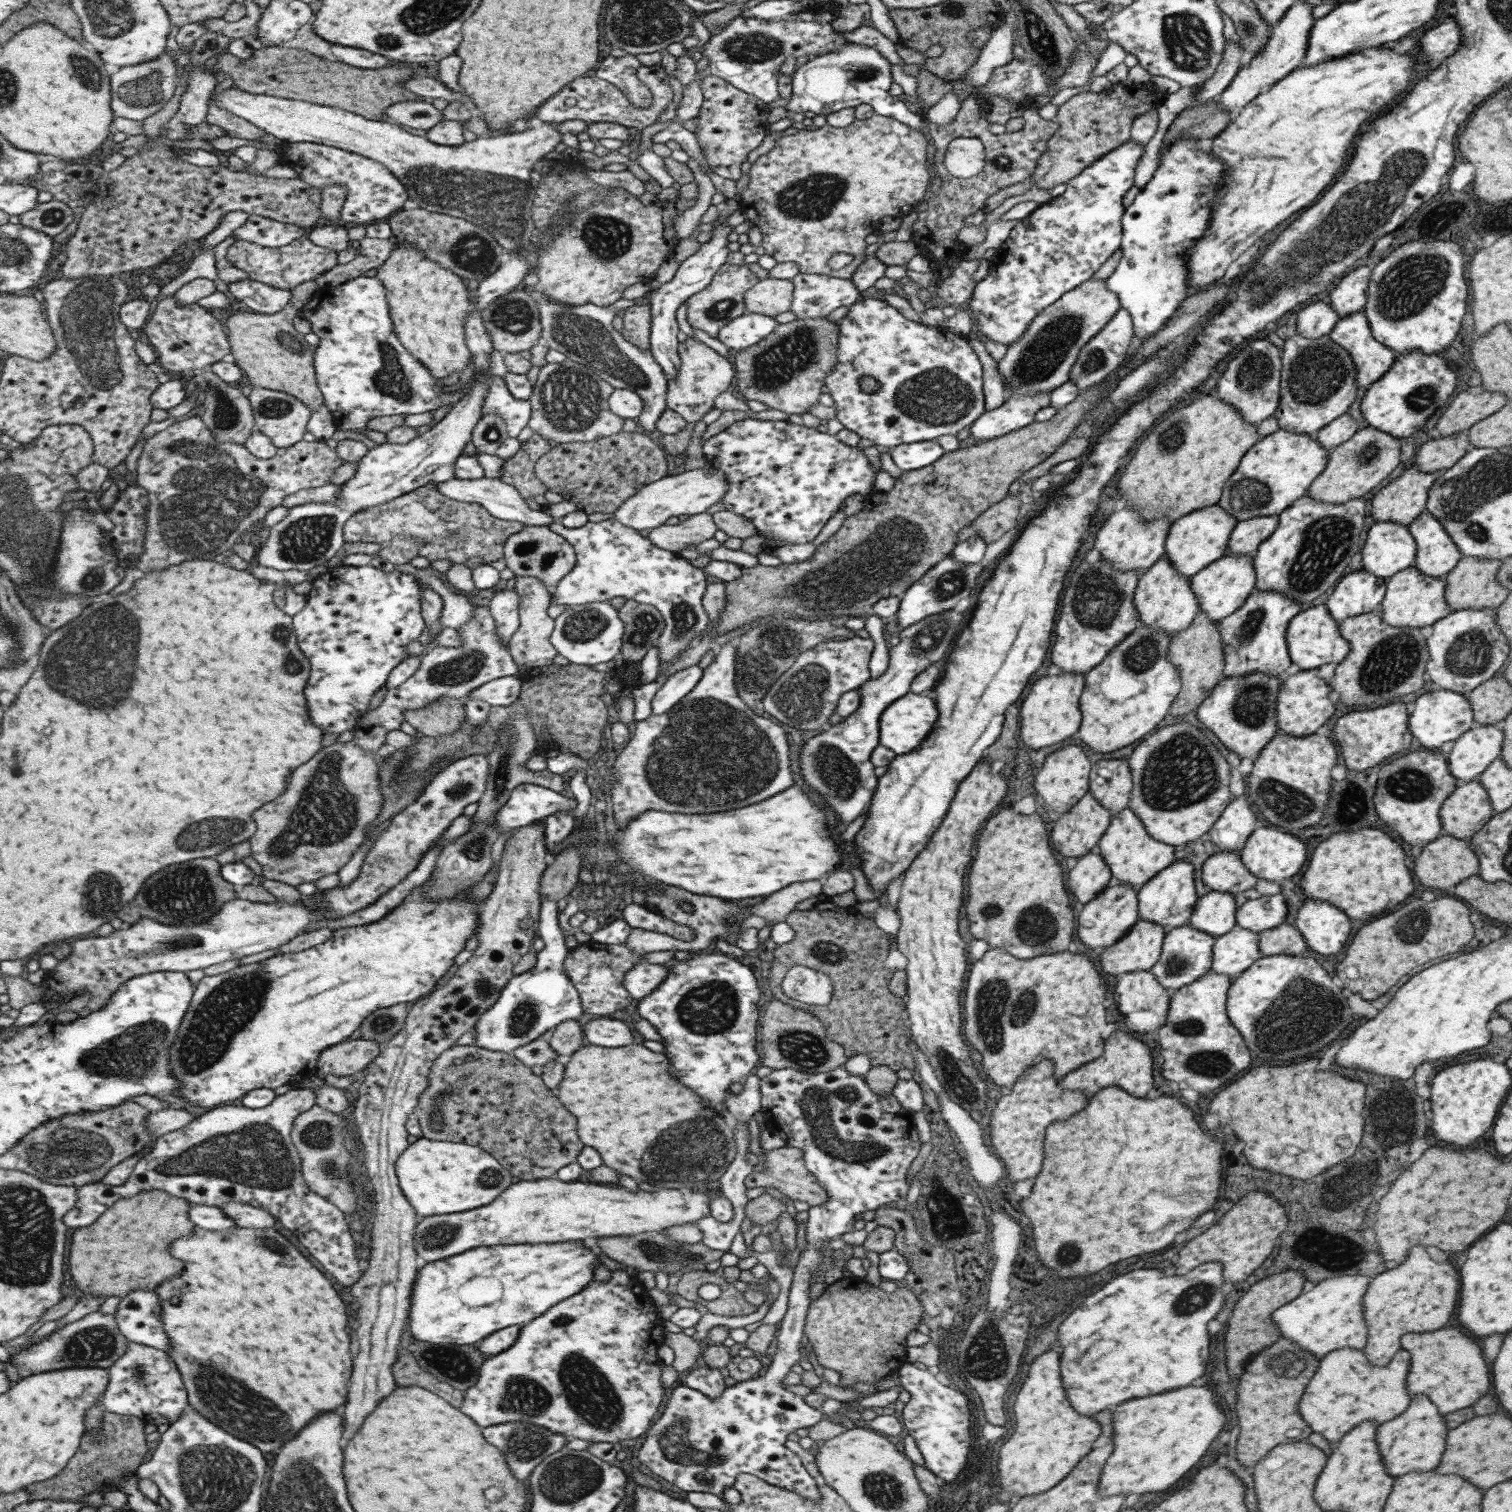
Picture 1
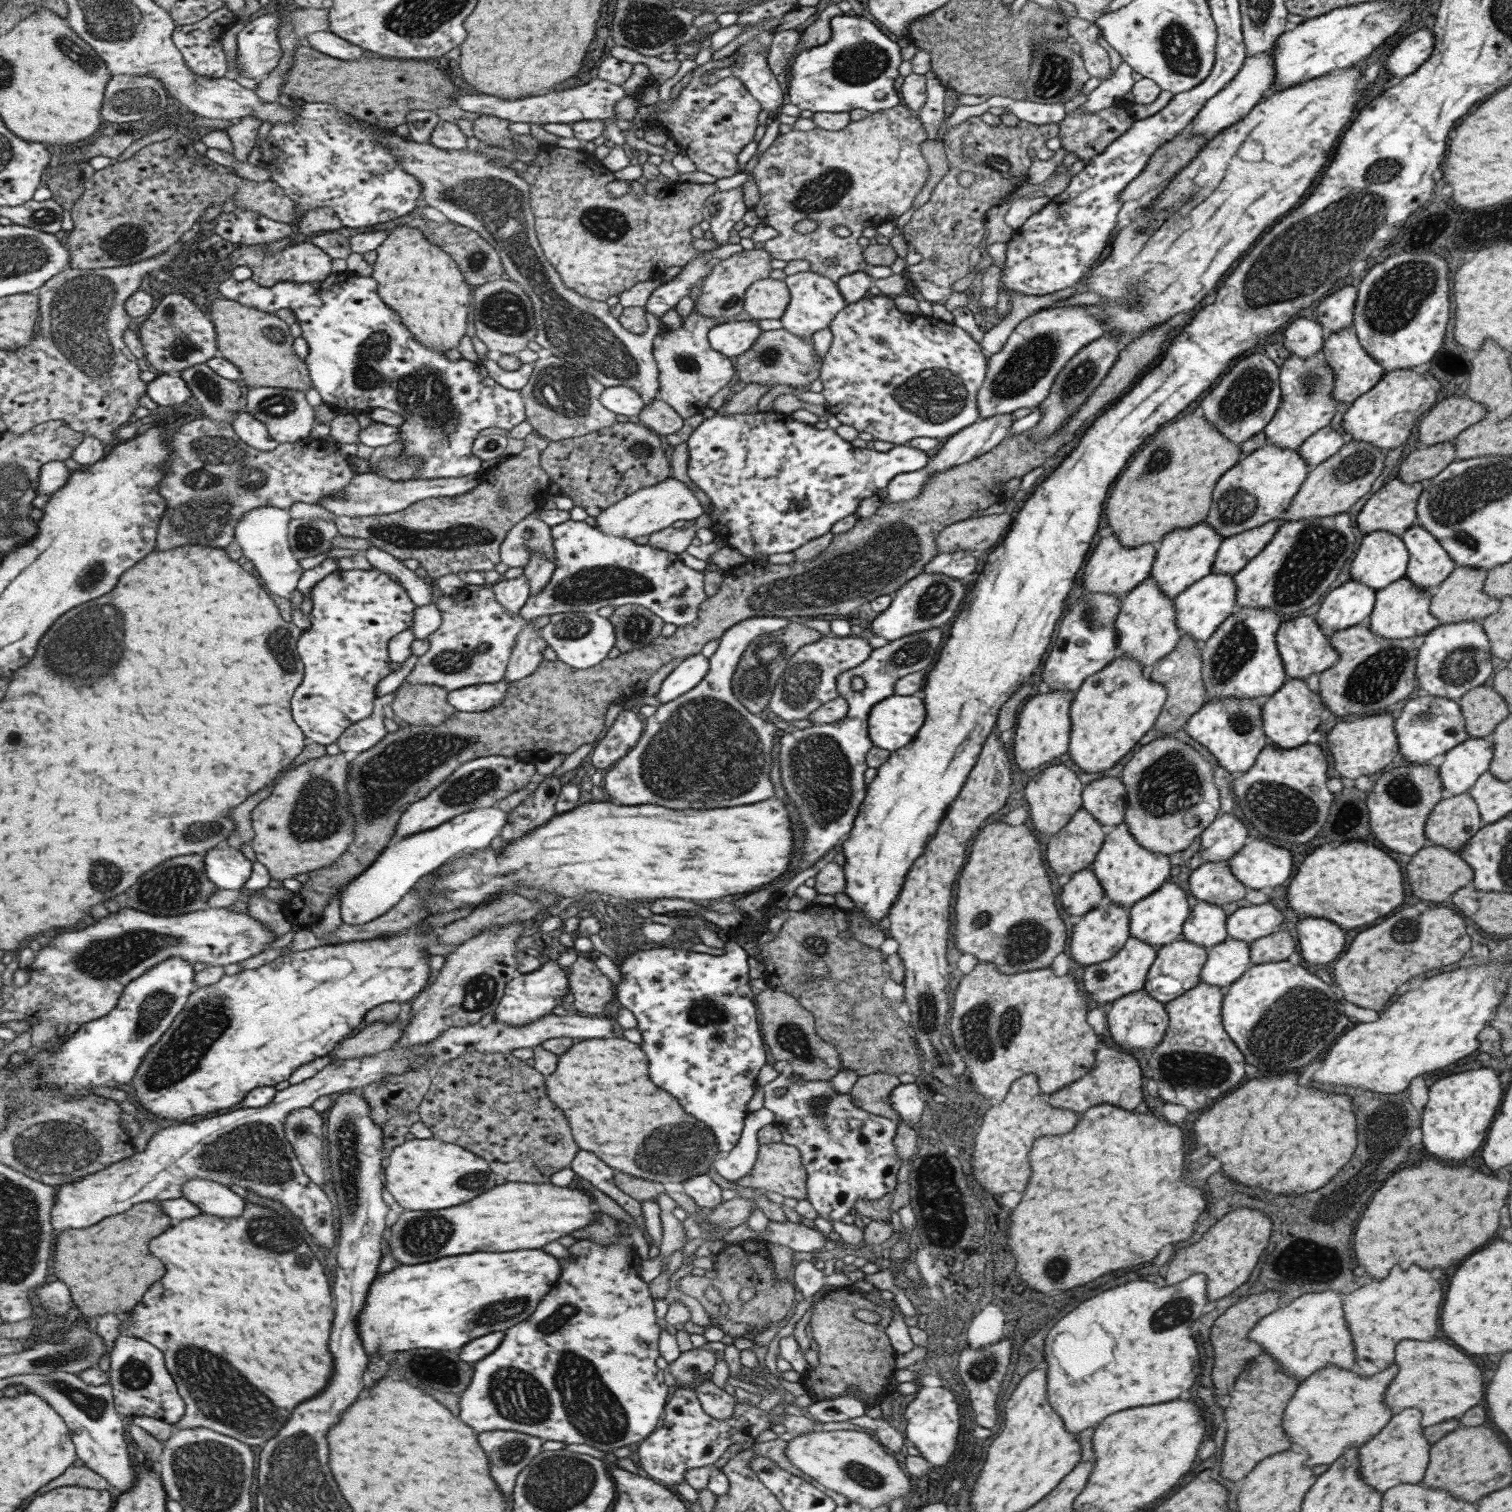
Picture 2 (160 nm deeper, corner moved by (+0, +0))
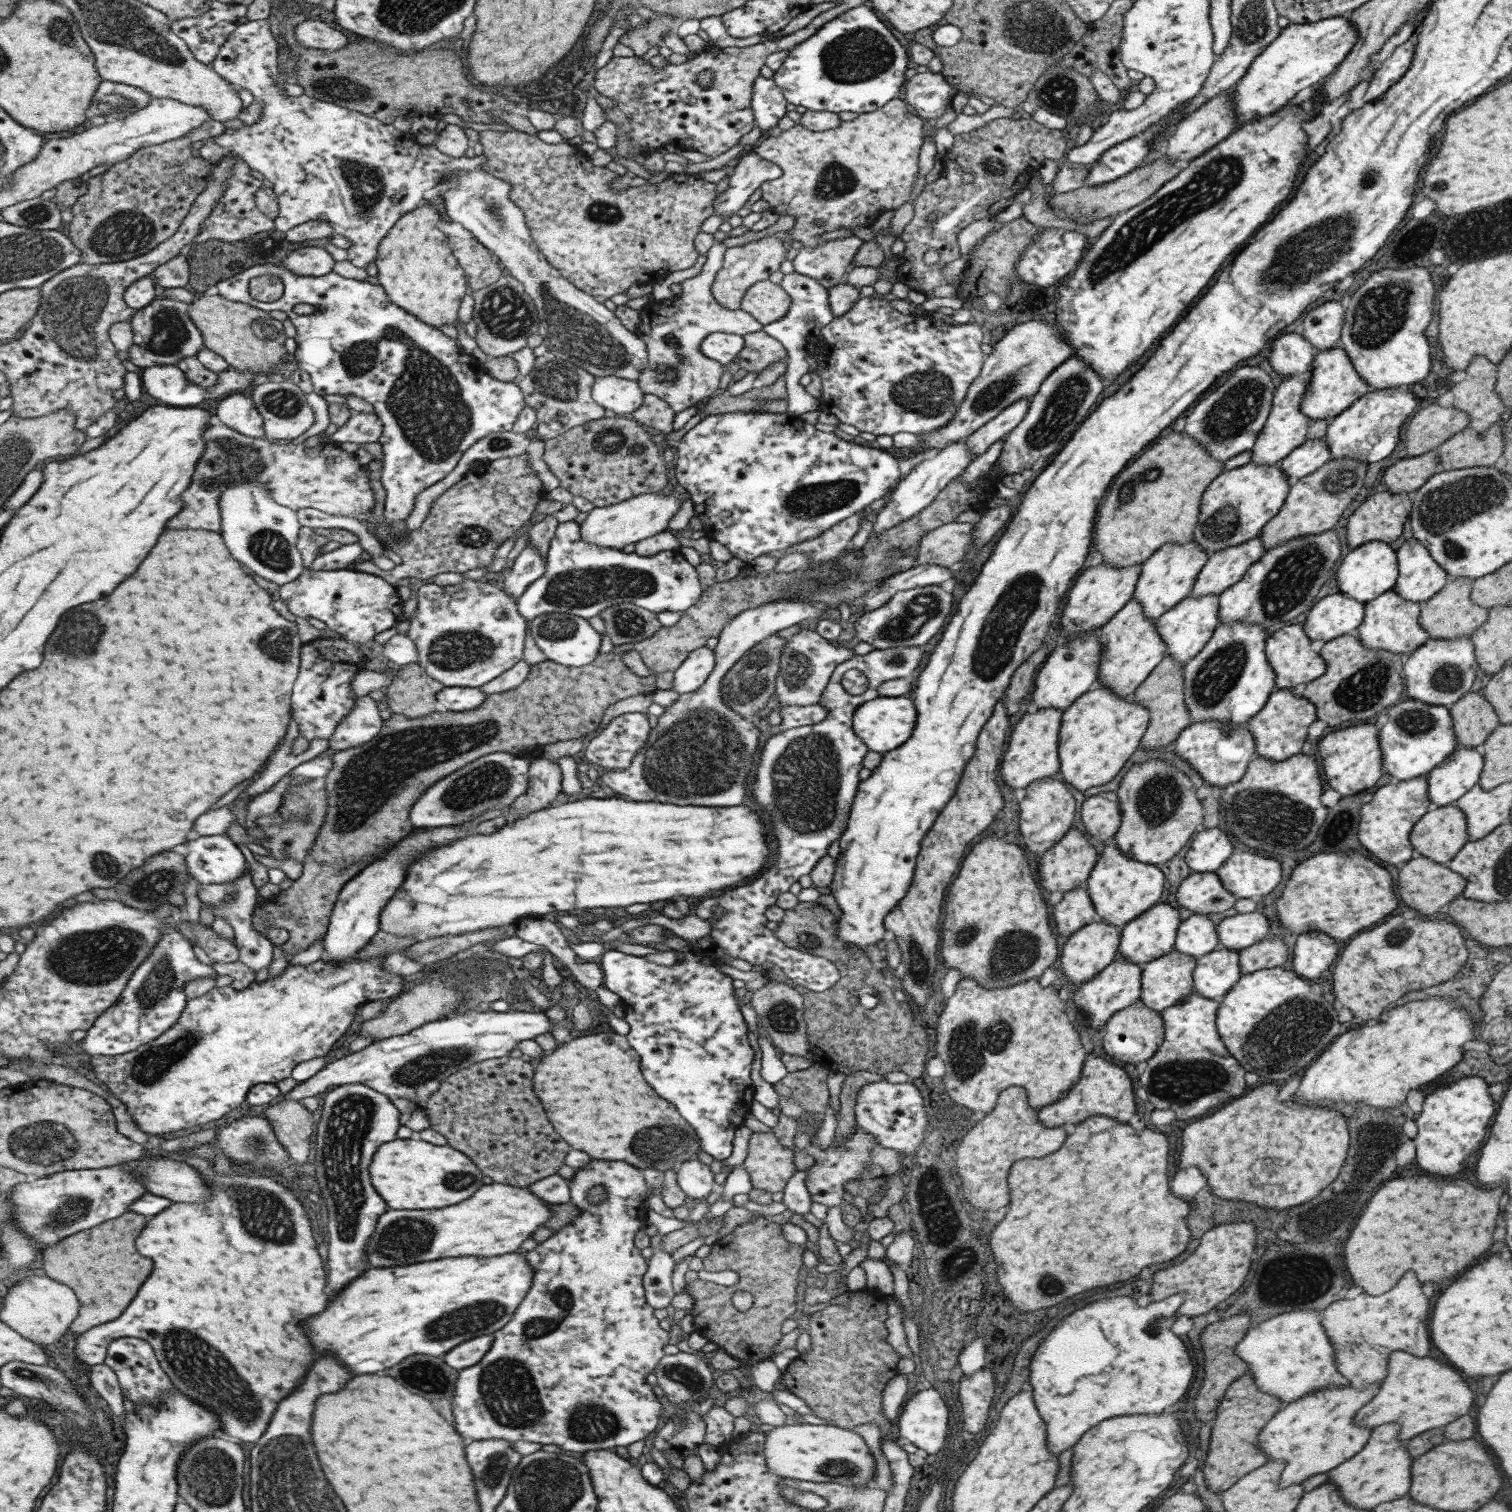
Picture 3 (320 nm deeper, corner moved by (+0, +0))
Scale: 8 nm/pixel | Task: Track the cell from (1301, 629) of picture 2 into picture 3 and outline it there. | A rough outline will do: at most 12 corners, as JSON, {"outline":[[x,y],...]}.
{"outline":[[1302,623],[1275,630],[1264,653],[1274,688],[1307,684],[1325,672]]}

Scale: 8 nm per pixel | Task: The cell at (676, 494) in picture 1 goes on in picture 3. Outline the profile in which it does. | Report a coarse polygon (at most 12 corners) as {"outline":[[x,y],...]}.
{"outline":[[638,494],[579,518],[581,541],[621,550],[667,530],[682,504]]}

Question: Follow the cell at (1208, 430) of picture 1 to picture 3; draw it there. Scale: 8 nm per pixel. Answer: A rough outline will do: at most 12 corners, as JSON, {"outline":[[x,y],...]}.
{"outline":[[1177,432],[1110,482],[1093,546],[1109,567],[1189,543],[1223,462]]}

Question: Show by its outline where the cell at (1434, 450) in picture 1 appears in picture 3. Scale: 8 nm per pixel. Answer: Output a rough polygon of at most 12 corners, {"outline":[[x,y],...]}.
{"outline":[[1434,449],[1394,462],[1381,482],[1410,494],[1439,471]]}

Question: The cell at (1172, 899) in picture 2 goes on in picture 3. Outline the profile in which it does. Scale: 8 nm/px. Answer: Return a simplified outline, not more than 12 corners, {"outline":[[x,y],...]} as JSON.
{"outline":[[1157,903],[1120,928],[1117,957],[1144,966],[1172,949],[1177,910]]}

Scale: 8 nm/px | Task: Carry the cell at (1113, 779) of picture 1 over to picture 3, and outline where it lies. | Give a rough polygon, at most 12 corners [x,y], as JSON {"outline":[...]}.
{"outline":[[1115,791],[1087,797],[1079,814],[1090,839],[1108,842],[1120,825]]}

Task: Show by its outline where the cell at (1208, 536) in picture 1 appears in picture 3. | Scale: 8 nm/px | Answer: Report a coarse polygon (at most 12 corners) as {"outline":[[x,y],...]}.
{"outline":[[1192,541],[1142,563],[1131,599],[1156,620],[1190,594],[1207,560]]}

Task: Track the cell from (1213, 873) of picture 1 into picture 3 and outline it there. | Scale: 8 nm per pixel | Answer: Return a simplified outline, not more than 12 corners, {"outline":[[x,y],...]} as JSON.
{"outline":[[1190,872],[1174,897],[1179,906],[1205,915],[1237,900],[1214,872]]}

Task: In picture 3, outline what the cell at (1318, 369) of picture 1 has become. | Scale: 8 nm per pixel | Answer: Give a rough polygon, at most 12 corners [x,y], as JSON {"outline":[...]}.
{"outline":[[1308,373],[1283,378],[1250,450],[1273,464],[1305,442]]}

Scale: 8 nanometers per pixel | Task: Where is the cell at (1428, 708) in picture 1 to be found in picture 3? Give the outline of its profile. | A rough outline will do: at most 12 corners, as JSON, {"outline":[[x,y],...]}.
{"outline":[[1409,698],[1378,730],[1396,782],[1428,774],[1457,748],[1447,707]]}

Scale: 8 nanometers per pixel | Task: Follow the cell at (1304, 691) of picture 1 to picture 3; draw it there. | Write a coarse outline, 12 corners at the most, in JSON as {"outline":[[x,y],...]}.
{"outline":[[1288,688],[1247,722],[1256,756],[1299,754],[1315,705]]}

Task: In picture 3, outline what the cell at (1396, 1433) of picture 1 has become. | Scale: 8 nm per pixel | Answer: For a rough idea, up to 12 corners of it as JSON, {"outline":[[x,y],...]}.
{"outline":[[1396,1422],[1327,1472],[1344,1502],[1371,1510],[1409,1490],[1413,1459]]}

